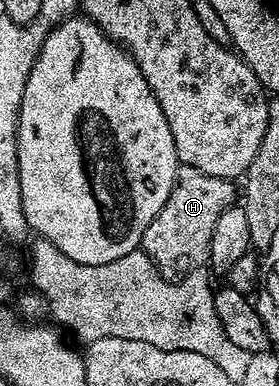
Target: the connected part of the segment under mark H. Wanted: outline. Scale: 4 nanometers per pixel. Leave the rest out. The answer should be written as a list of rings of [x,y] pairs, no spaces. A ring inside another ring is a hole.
[[[178,163],[171,194],[167,194],[163,210],[151,218],[151,226],[143,230],[140,251],[151,257],[165,274],[188,274],[204,269],[209,264],[211,233],[215,230],[215,222],[219,222],[219,214],[223,214],[223,210],[234,207],[233,187],[234,181],[215,178]]]

